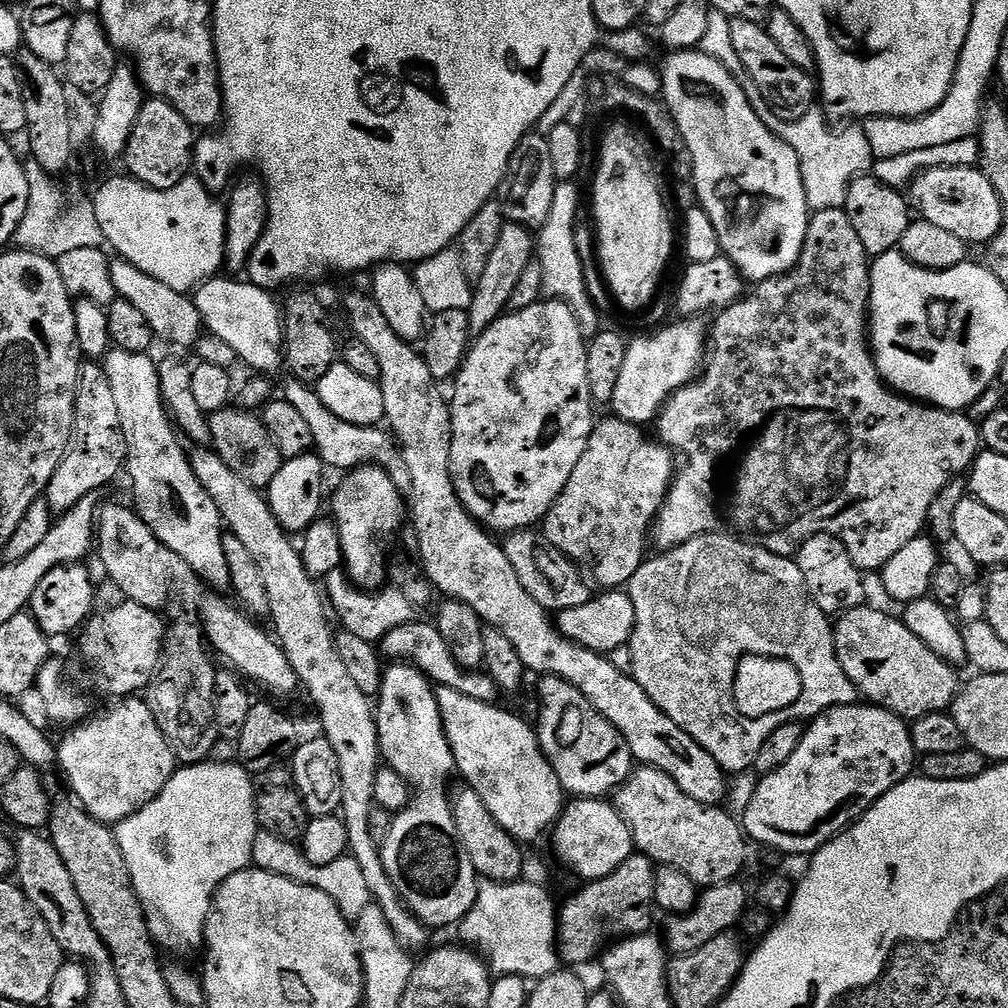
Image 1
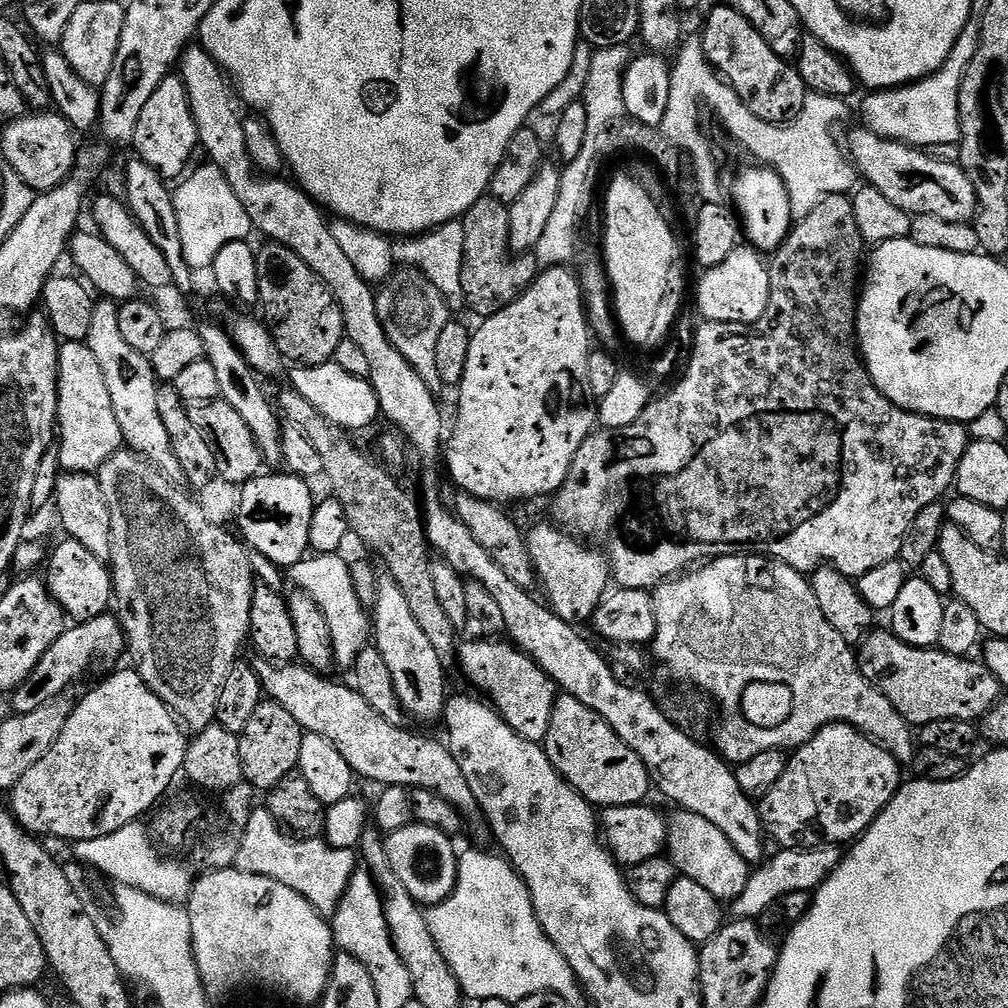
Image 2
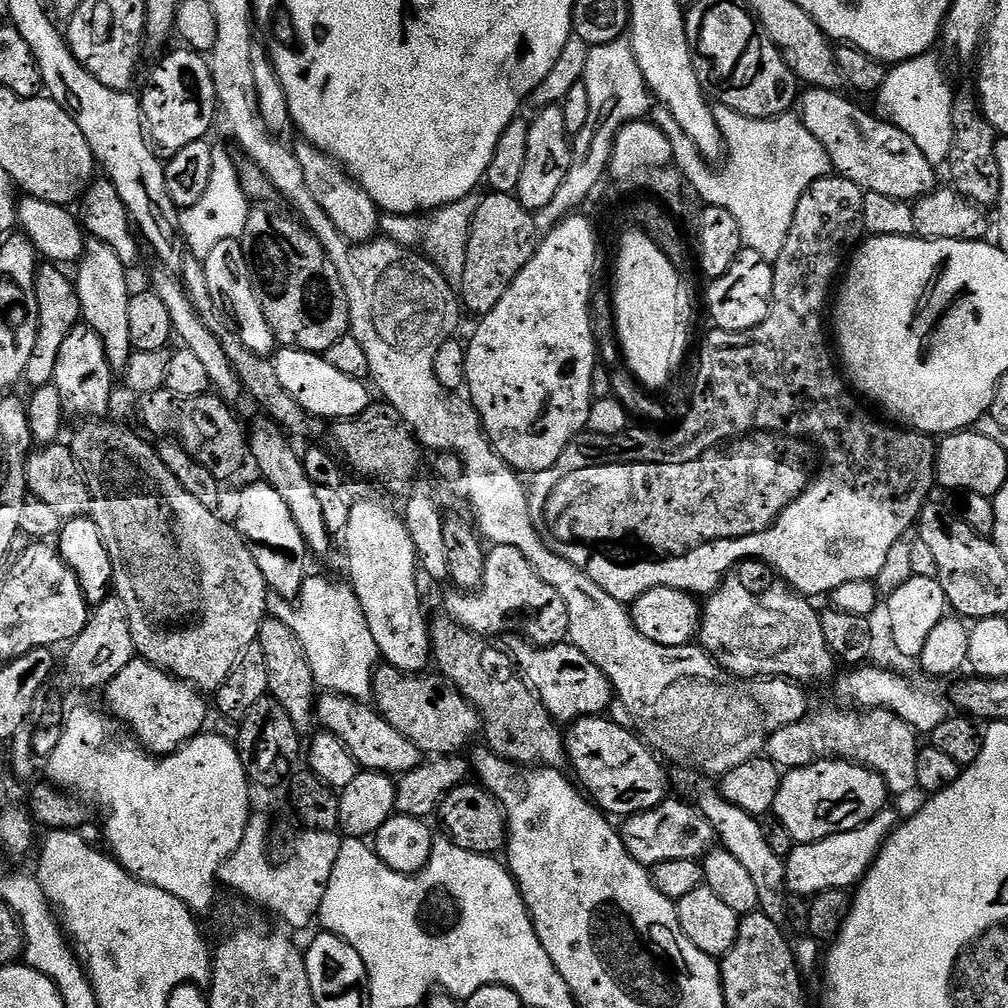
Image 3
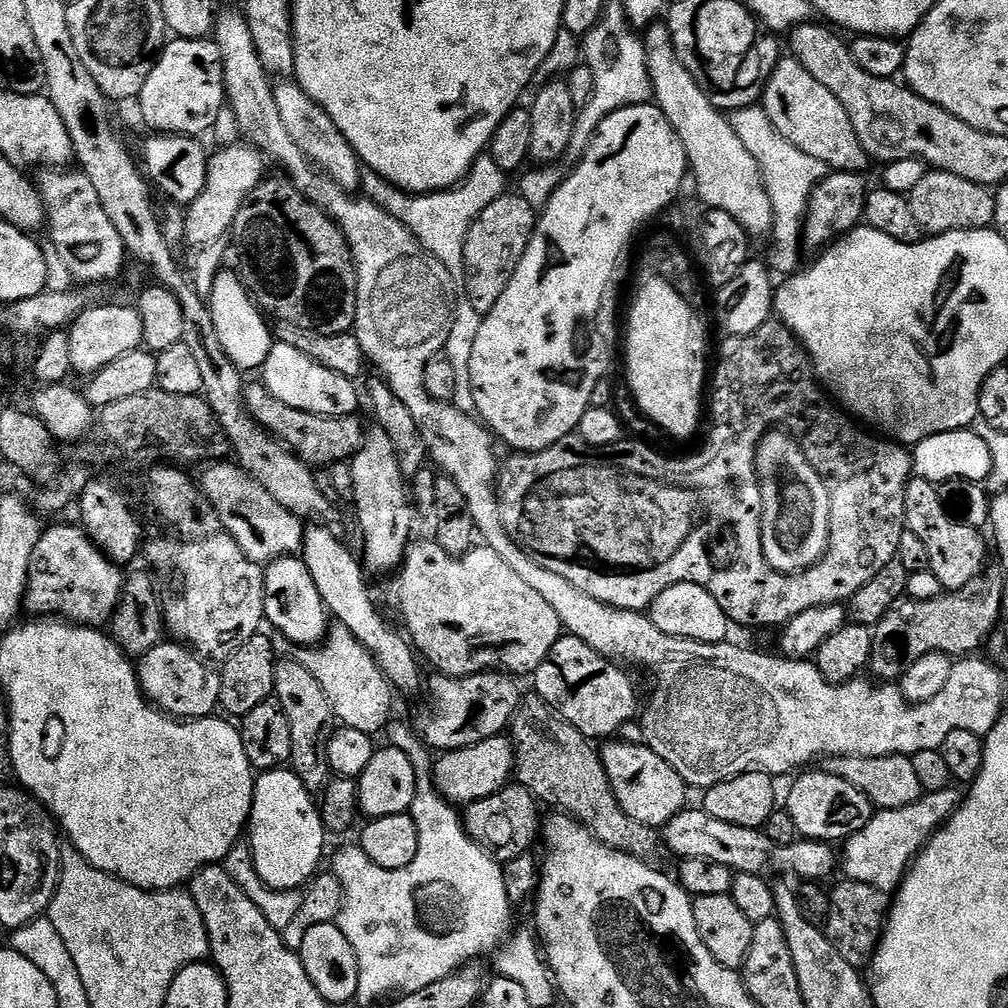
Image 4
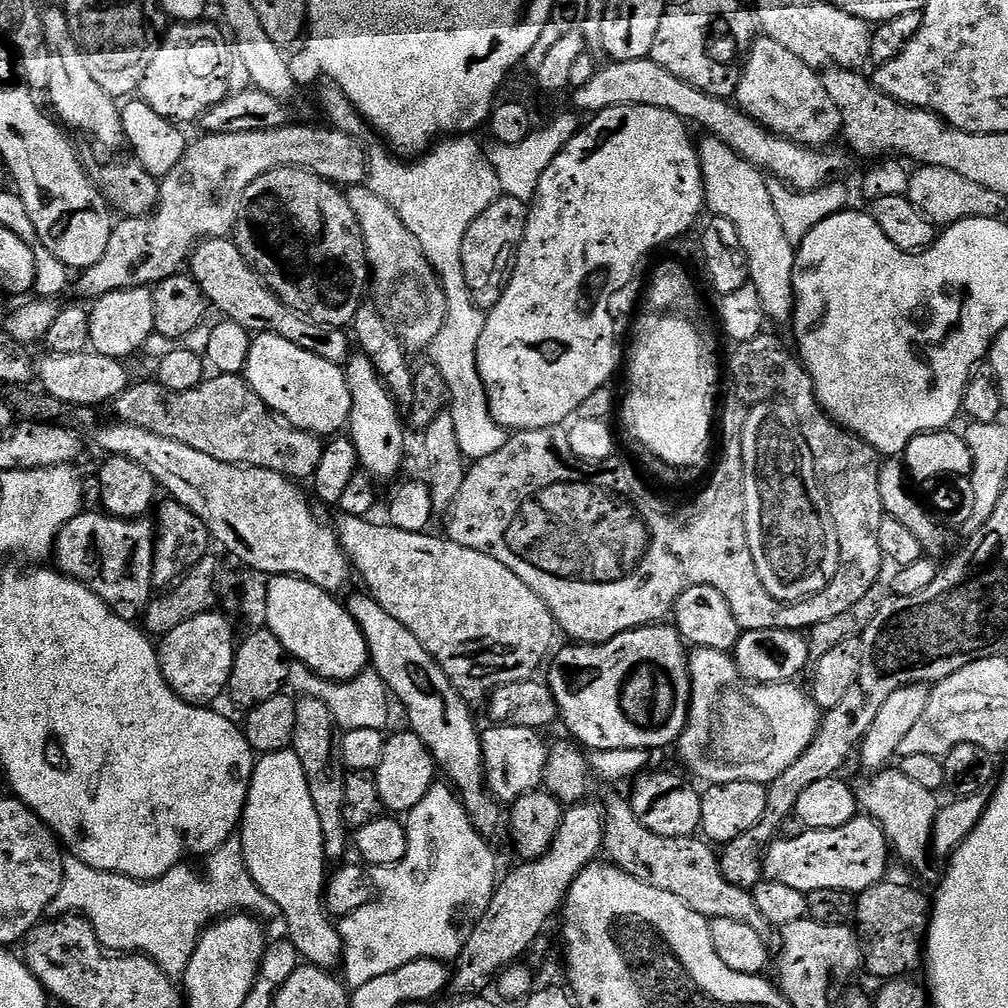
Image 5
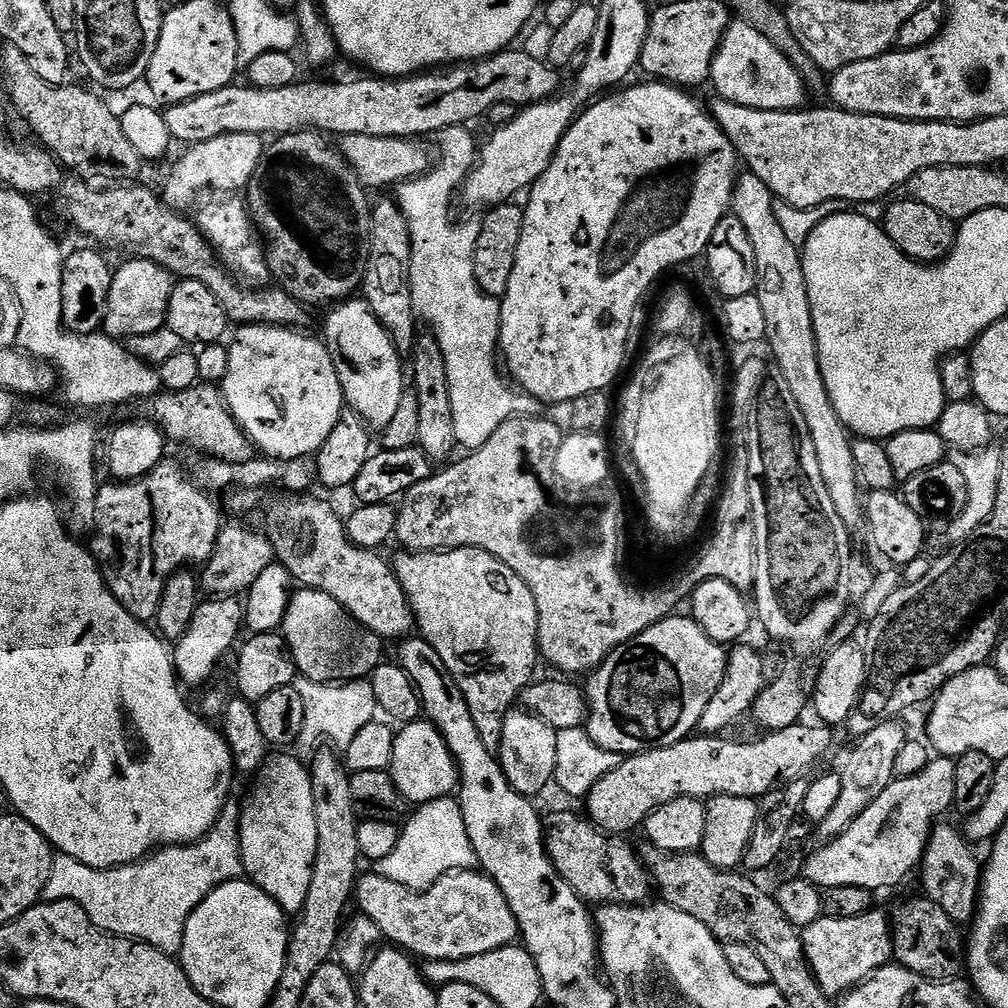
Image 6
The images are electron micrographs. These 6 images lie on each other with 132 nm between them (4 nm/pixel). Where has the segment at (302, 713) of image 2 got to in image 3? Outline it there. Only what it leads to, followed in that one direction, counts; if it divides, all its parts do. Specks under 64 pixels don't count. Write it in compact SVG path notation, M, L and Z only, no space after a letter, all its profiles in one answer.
M324 692L316 701L315 713L319 727L339 738L361 769L403 774L414 770L422 762L420 748L414 746L410 738L398 734L398 730L394 730L394 726L390 726L390 722L383 720L375 707L367 703L339 696L337 692Z

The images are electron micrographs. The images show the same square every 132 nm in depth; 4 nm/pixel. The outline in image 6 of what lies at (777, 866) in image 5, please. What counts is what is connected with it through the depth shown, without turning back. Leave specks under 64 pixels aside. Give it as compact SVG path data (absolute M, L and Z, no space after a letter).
M934 758L926 766L926 770L922 770L922 774L914 774L910 778L896 778L893 779L890 786L886 786L886 790L882 790L882 794L878 794L878 798L874 798L874 802L870 802L870 806L866 806L866 810L862 810L862 814L853 824L842 833L841 836L836 836L833 840L827 841L826 846L820 846L816 853L809 858L804 864L804 872L802 872L803 879L810 881L811 884L816 885L817 888L823 890L826 888L833 888L834 886L862 886L863 888L871 888L879 890L879 888L892 888L895 884L900 884L908 875L915 873L919 869L923 858L924 851L928 845L928 839L932 837L932 829L936 827L938 821L949 811L953 811L956 803L956 762L952 758Z

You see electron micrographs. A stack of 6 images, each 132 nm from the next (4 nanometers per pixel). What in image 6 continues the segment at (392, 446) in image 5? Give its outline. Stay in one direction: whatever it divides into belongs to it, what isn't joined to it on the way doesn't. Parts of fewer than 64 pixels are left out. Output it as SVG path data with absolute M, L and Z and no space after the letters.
M349 298L329 312L332 313L324 320L322 339L332 355L344 403L363 418L369 429L382 430L390 426L406 391L401 352L363 298Z

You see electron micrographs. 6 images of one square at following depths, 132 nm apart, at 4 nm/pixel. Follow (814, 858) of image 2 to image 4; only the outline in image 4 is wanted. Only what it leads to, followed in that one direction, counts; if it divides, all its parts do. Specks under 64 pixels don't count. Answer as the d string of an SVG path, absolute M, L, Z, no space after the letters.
M949 786L937 792L924 792L919 800L910 802L910 806L873 811L866 826L843 841L843 875L854 882L866 882L866 886L874 886L879 892L895 893L912 867L912 861L920 855L932 835L954 815L961 799L961 789Z

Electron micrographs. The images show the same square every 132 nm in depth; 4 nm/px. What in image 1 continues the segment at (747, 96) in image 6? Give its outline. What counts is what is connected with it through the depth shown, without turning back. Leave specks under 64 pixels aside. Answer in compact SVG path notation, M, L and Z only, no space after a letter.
M979 167L928 168L911 181L911 188L910 204L915 211L916 208L920 211L917 212L919 219L934 222L934 226L942 226L942 230L962 238L969 246L987 246L1006 222L1006 206L1001 202L990 178L986 178Z

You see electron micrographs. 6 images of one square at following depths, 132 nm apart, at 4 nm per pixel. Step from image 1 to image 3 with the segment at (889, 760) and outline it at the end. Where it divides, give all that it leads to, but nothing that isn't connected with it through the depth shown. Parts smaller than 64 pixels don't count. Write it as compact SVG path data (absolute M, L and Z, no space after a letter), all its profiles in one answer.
M829 758L827 760L816 760L813 764L807 764L801 768L794 768L783 773L780 781L780 789L778 790L778 798L776 799L776 807L774 809L774 816L780 819L780 824L793 836L793 841L796 844L809 844L810 842L818 842L822 838L830 838L830 834L838 834L846 830L854 830L861 828L866 822L870 822L870 818L874 818L874 814L878 814L889 803L890 793L886 782L880 775L870 768L864 767L862 764L853 764L850 760L837 760Z

